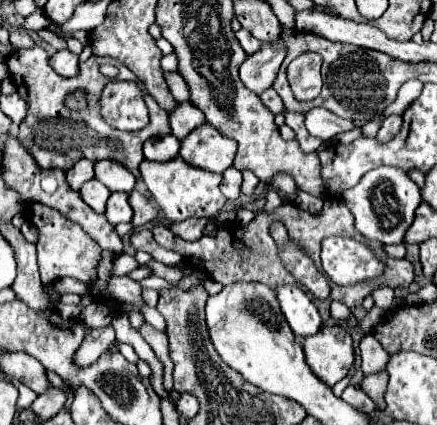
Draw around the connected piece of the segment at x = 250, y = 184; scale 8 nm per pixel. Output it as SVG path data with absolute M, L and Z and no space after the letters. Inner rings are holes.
M243 170L241 173L243 177L241 192L250 197L254 196L260 180L250 170Z

